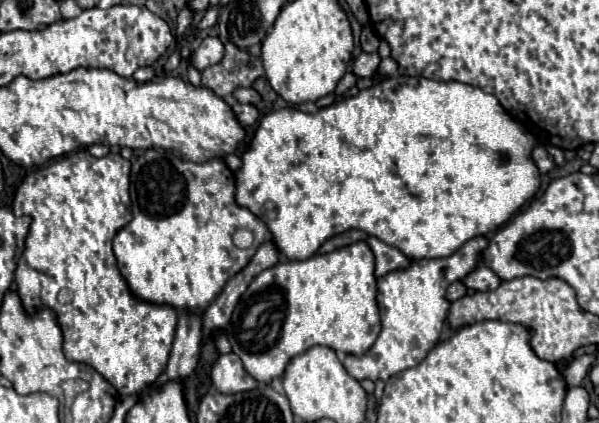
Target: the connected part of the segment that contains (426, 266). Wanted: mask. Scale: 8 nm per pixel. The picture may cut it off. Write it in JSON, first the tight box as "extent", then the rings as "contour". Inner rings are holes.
{"extent":[344,236,488,380],"contour":[[[484,236],[468,240],[458,252],[448,258],[436,260],[410,260],[408,268],[392,270],[378,278],[378,300],[382,330],[372,348],[362,358],[344,358],[344,368],[356,380],[388,380],[390,376],[418,366],[426,354],[436,346],[450,302],[446,300],[446,288],[466,278],[482,260],[482,250],[488,246]]]}

